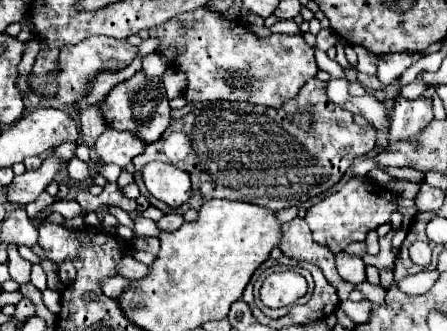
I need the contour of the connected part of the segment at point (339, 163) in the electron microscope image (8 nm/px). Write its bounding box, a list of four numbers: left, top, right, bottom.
[134,78,376,214]

